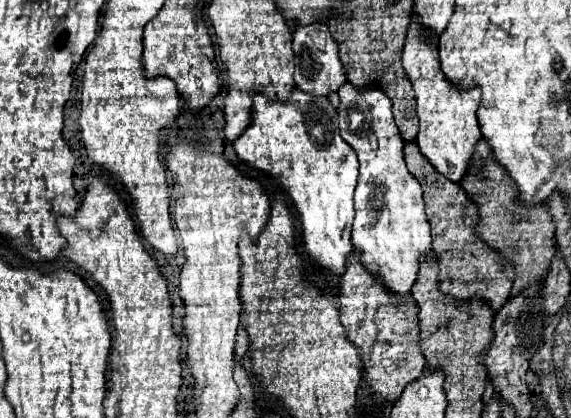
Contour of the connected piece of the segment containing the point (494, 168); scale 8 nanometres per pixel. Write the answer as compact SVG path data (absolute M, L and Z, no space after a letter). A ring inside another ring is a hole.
M479 140L469 172L463 178L461 186L479 208L479 224L475 226L475 236L479 236L491 250L503 254L505 260L513 264L515 280L509 296L517 296L525 288L541 282L545 272L549 272L555 254L555 224L551 220L549 208L543 204L523 210L515 200L515 188L511 182L513 180L509 178L509 174L495 162L489 144L485 140Z

